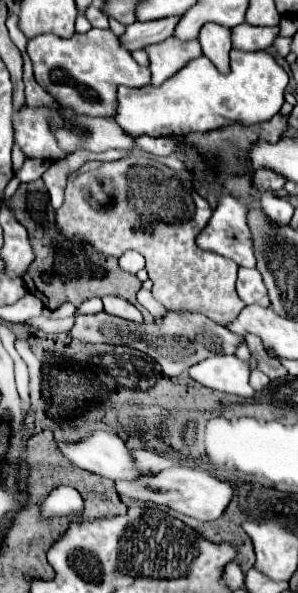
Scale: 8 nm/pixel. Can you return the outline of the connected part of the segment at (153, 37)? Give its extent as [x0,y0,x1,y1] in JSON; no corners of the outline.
[120,17,180,51]

